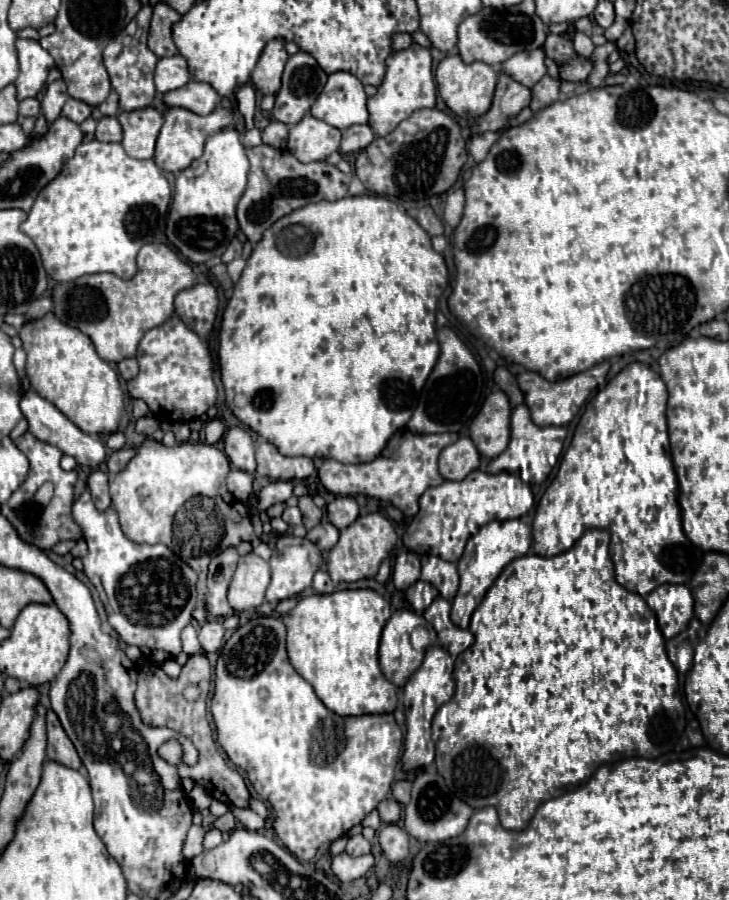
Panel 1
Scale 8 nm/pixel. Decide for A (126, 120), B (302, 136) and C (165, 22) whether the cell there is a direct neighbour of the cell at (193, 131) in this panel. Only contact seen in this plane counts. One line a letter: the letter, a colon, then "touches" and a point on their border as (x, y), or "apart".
A: touches (158, 134)
B: apart
C: apart

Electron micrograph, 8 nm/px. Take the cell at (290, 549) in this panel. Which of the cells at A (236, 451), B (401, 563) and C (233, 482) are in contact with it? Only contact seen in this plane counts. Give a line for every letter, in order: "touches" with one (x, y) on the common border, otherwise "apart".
A: apart
B: apart
C: apart

